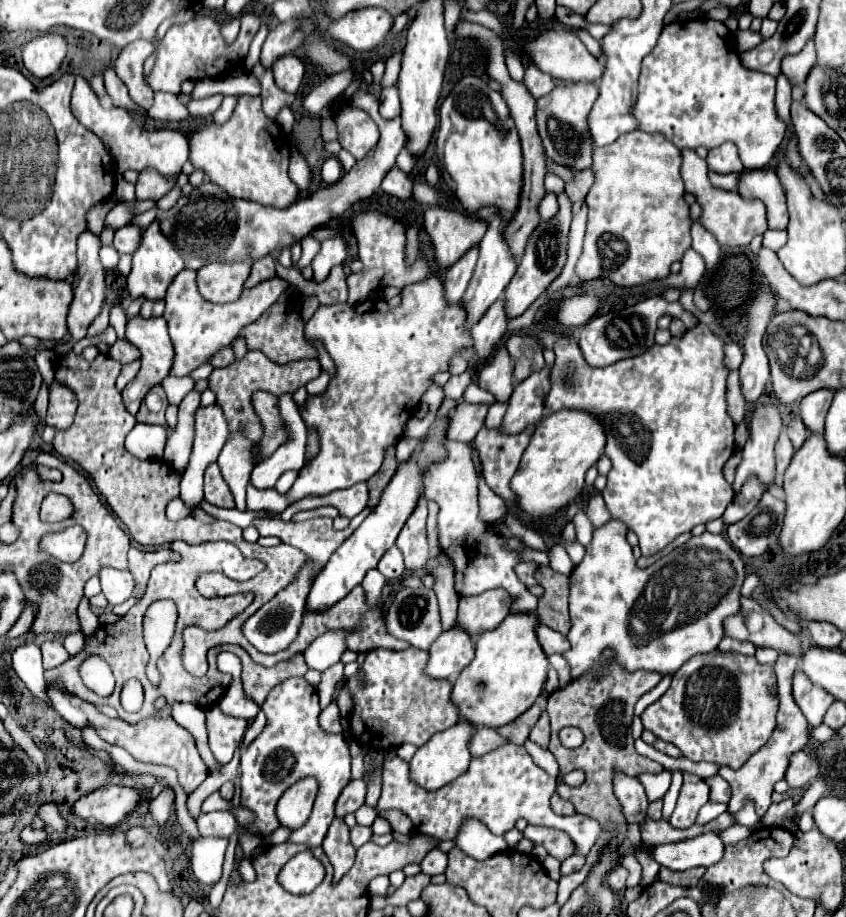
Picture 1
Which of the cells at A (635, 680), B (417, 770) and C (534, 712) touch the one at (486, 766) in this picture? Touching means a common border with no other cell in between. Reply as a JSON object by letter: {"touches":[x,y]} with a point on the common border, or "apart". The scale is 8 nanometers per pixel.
{"A":{"touches":[591,817]},"B":{"touches":[440,787]},"C":{"touches":[516,743]}}

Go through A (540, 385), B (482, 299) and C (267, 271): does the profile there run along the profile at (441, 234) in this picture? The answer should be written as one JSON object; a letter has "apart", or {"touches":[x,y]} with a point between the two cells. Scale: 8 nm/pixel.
{"A":"apart","B":{"touches":[484,233]},"C":"apart"}

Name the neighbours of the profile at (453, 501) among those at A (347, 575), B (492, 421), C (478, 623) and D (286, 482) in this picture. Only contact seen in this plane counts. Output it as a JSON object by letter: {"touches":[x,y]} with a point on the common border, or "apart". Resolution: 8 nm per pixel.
{"A":{"touches":[432,463]},"B":"apart","C":{"touches":[490,589]},"D":"apart"}

